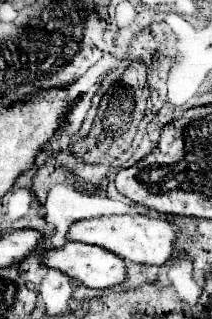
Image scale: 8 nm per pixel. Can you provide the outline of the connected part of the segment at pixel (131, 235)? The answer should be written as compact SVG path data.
M110 215L110 217L94 217L94 219L84 219L84 221L74 223L68 231L68 239L104 247L126 261L148 263L148 265L166 265L174 257L176 227L168 219L162 219L162 217Z

